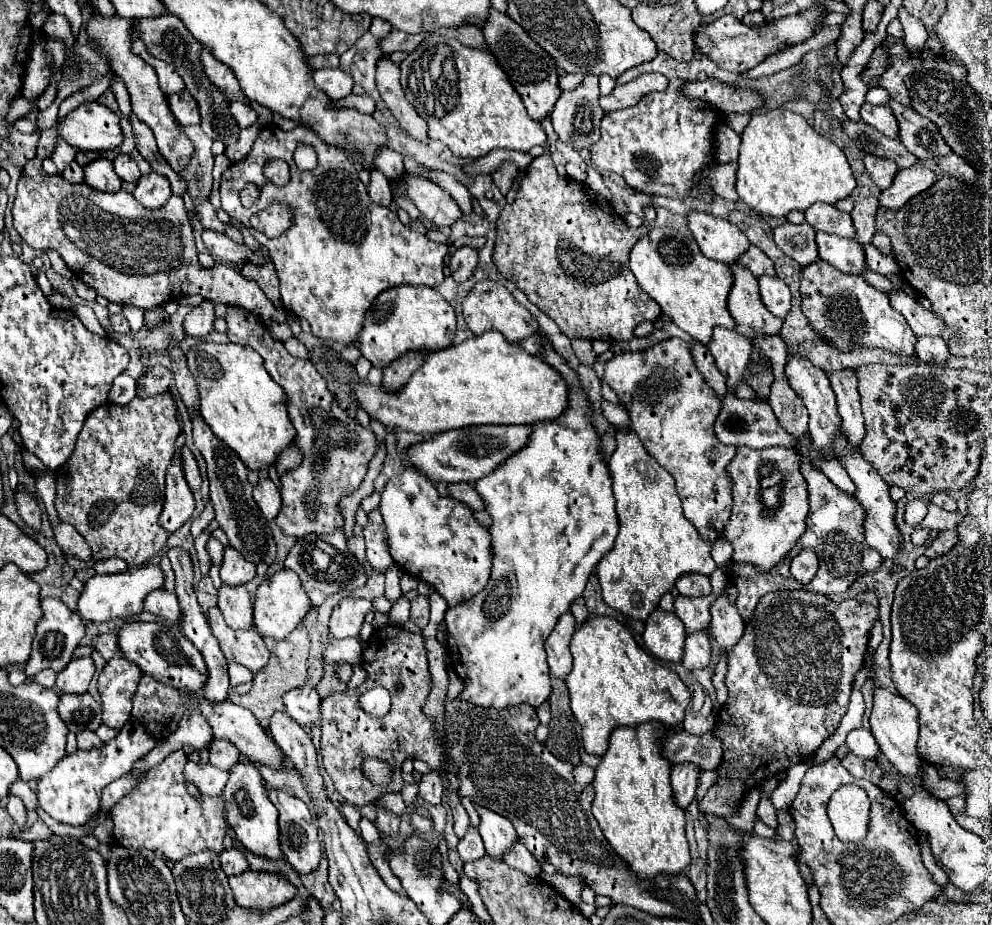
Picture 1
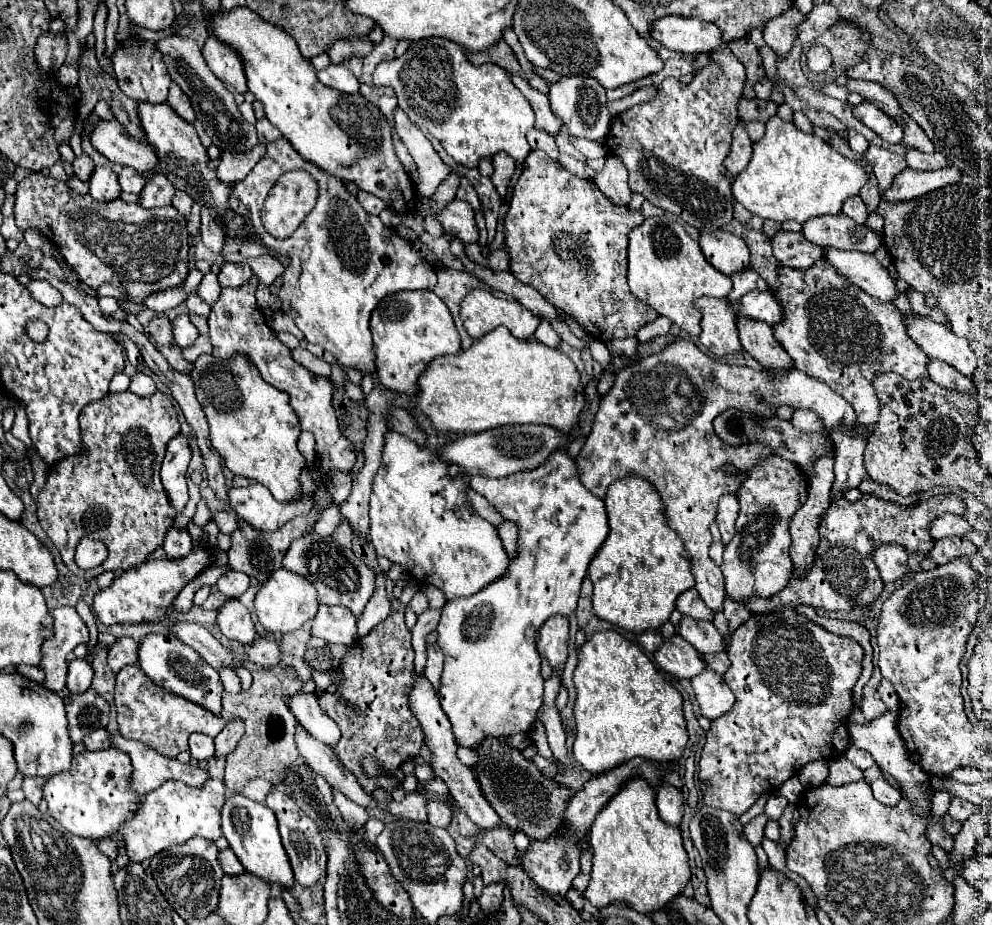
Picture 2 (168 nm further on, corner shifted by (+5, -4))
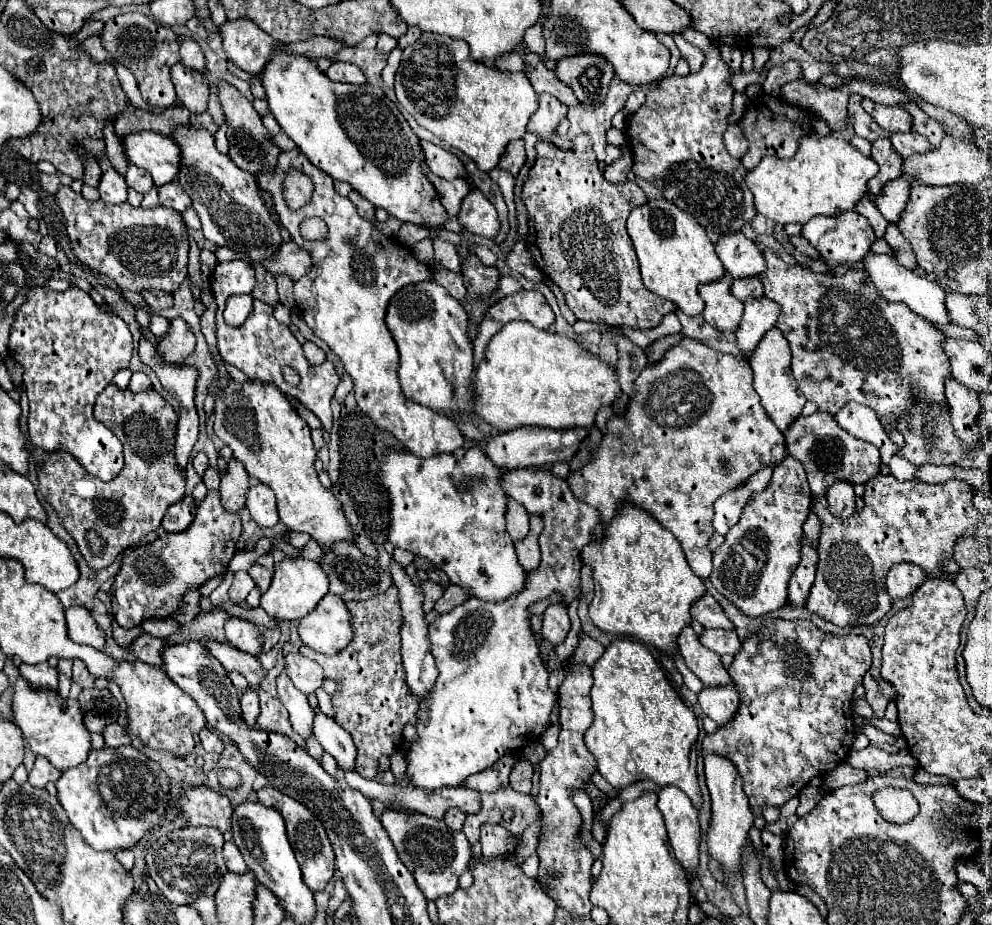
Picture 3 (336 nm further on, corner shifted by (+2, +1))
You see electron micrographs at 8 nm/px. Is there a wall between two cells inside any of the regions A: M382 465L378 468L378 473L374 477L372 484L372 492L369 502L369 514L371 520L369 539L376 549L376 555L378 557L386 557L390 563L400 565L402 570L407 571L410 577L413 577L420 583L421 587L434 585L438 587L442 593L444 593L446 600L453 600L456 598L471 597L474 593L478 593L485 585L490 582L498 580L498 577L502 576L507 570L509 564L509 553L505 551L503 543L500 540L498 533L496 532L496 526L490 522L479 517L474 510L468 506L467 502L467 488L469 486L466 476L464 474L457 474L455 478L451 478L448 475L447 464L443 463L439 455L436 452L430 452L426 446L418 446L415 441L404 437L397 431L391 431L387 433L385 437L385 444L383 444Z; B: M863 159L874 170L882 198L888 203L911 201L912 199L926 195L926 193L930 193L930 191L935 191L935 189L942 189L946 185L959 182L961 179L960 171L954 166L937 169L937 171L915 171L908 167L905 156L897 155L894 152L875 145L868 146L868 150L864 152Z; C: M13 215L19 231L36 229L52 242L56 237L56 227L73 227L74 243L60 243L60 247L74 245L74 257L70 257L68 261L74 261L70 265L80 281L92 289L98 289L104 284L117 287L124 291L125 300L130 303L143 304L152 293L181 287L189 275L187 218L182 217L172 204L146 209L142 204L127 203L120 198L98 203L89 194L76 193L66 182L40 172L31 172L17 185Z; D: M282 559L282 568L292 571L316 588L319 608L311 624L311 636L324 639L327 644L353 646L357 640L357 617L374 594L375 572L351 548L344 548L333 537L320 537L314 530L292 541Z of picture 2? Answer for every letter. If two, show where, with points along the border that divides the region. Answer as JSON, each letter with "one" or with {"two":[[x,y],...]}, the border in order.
{"A":"one","B":{"two":[[907,167],[893,179],[891,185],[882,194]]},"C":"one","D":{"two":[[319,604],[341,605],[346,607],[356,617]]}}

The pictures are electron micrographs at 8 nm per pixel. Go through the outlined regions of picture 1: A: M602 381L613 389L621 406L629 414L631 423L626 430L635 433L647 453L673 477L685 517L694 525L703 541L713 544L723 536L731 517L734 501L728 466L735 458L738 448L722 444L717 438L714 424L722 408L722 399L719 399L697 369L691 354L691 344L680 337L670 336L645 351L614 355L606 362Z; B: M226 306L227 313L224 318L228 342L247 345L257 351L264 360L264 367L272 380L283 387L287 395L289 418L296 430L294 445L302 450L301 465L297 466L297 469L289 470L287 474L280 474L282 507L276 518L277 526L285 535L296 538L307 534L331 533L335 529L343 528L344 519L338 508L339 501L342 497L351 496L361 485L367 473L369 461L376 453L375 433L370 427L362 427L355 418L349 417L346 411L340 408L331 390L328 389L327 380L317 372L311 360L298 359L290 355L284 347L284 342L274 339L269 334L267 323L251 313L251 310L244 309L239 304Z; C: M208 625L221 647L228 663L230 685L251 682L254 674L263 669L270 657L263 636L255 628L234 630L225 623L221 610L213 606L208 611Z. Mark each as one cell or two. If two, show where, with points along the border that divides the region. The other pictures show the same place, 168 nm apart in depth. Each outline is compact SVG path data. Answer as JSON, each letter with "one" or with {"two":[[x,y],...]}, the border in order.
{"A":"one","B":"one","C":{"two":[[228,664],[231,661],[237,661],[254,673]]}}

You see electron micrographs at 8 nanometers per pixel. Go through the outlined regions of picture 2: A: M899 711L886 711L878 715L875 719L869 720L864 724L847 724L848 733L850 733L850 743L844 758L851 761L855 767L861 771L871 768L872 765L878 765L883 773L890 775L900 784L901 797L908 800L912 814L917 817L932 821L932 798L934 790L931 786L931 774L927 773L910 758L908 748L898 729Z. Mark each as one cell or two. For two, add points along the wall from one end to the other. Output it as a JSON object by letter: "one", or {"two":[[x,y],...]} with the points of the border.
{"A":{"two":[[852,742],[859,748],[864,748],[875,763]]}}

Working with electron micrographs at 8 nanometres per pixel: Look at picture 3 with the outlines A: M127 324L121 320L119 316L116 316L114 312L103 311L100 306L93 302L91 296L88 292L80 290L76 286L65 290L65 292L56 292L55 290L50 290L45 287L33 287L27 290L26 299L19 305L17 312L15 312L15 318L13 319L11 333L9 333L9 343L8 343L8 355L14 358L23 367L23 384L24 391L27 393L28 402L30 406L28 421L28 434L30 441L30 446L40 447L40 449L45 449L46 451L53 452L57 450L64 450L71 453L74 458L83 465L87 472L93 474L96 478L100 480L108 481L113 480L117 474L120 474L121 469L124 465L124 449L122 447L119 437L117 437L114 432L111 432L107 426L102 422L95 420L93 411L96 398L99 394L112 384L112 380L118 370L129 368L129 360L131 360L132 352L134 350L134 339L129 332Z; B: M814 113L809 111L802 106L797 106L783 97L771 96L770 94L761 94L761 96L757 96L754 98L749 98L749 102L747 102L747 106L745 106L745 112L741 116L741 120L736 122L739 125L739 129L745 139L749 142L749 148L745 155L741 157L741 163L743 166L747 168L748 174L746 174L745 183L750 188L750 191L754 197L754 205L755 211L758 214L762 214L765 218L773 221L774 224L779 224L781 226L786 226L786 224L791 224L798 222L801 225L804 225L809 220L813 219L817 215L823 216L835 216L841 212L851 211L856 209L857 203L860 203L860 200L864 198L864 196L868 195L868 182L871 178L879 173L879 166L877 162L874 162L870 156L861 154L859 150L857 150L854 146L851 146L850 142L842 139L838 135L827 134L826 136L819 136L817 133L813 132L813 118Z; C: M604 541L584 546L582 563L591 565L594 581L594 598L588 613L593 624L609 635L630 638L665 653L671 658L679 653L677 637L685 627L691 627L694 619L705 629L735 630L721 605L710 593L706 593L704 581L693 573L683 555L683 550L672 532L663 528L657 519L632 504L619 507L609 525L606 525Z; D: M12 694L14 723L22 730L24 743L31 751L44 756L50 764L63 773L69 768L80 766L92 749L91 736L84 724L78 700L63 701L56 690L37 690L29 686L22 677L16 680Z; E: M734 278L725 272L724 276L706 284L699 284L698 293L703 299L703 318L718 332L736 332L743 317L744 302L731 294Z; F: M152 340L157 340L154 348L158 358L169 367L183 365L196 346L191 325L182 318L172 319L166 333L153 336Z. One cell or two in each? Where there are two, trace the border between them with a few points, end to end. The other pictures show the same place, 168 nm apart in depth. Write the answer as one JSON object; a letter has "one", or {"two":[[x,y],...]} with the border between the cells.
{"A":"one","B":{"two":[[814,133],[805,135],[799,141],[796,151],[790,157],[764,156],[748,171]]},"C":{"two":[[705,592],[691,607],[690,614],[693,618]]},"D":"one","E":"one","F":"one"}

